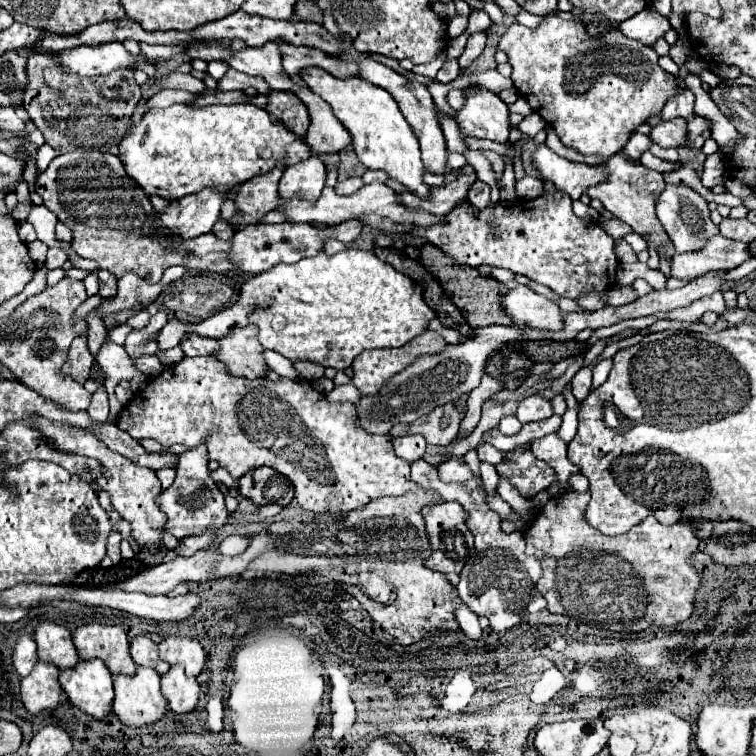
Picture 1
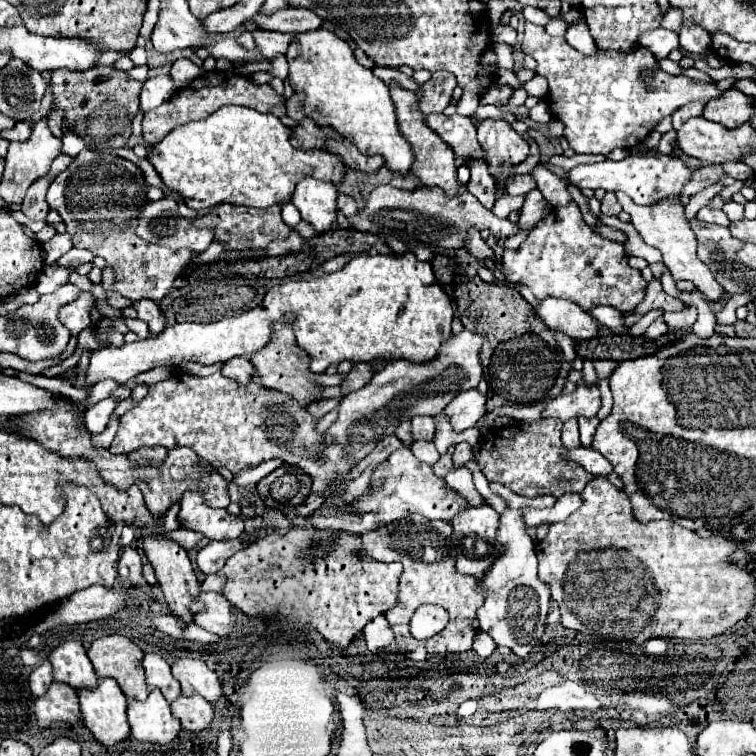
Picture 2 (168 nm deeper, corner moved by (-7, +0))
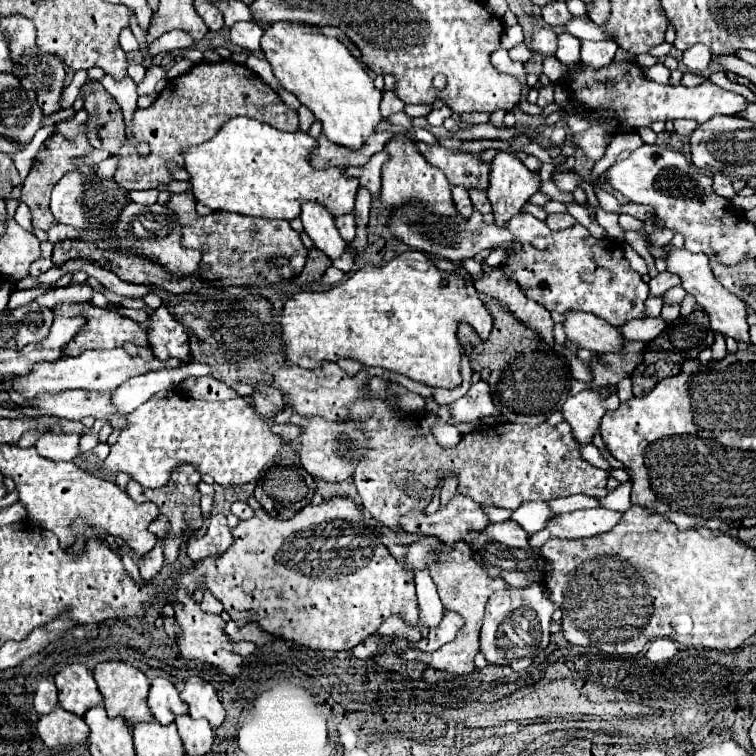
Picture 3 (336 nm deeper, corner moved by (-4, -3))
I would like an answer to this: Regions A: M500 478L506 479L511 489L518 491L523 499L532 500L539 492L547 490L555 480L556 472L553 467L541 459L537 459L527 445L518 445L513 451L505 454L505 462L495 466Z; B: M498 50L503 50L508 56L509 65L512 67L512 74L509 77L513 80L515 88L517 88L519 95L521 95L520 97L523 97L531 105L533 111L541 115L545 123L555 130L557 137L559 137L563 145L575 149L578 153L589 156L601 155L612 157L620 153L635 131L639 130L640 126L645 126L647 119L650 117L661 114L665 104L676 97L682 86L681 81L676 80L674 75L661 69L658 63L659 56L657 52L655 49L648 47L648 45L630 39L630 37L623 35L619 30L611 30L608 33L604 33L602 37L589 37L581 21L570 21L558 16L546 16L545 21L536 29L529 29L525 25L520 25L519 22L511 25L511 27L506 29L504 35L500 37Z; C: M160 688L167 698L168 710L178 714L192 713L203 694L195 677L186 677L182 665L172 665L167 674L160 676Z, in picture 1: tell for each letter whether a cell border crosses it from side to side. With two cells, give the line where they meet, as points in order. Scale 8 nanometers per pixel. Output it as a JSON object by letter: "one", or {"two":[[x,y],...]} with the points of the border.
{"A":"one","B":"one","C":"one"}

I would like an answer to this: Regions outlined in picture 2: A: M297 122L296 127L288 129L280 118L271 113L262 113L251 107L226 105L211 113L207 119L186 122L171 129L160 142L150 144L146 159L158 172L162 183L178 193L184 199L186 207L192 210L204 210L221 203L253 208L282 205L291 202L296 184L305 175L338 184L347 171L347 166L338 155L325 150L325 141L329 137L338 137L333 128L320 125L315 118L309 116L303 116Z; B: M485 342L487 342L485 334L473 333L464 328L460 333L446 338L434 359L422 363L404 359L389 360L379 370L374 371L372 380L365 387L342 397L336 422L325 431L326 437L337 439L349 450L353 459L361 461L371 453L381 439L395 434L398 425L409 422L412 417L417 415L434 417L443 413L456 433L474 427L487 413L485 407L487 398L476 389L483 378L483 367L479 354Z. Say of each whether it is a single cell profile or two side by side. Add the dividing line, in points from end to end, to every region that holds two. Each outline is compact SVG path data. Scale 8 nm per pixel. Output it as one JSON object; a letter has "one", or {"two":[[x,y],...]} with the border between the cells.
{"A":{"two":[[291,129],[289,140],[295,147],[305,149],[310,147],[324,148]]},"B":{"two":[[475,388],[462,390],[441,412]]}}

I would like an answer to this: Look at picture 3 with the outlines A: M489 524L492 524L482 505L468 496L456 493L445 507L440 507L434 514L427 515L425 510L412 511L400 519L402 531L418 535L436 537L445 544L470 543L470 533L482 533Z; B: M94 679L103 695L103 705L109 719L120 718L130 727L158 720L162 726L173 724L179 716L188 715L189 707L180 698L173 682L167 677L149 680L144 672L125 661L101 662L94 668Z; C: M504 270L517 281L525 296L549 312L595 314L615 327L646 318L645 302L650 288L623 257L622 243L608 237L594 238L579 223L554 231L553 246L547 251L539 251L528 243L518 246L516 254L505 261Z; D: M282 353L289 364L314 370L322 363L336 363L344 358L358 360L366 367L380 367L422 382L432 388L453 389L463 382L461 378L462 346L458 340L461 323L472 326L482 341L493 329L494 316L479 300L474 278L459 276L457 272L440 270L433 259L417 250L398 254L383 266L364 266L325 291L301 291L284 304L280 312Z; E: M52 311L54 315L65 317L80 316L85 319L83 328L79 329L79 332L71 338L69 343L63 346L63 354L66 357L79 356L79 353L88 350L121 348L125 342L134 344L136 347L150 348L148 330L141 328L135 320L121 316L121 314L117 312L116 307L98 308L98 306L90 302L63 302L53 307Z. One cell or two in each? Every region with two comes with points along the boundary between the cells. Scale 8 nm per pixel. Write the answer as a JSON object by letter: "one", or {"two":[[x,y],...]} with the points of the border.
{"A":"one","B":{"two":[[150,680],[147,705],[154,719]]},"C":"one","D":"one","E":"one"}

